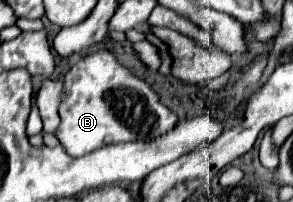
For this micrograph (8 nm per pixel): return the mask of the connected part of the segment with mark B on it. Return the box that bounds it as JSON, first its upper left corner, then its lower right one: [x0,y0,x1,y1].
[57,50,179,156]

